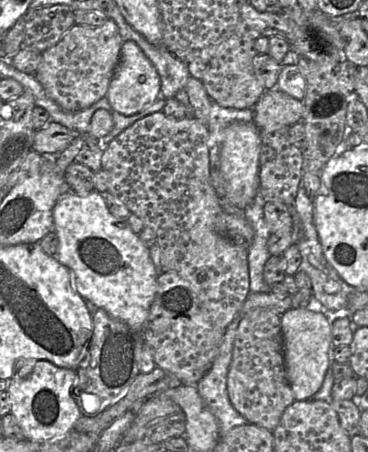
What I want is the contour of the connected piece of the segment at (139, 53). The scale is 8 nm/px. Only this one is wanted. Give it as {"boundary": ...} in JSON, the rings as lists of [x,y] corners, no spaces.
{"boundary":[[[133,41],[123,42],[120,60],[110,81],[107,98],[114,110],[130,116],[154,103],[160,96],[160,76],[140,47]]]}

